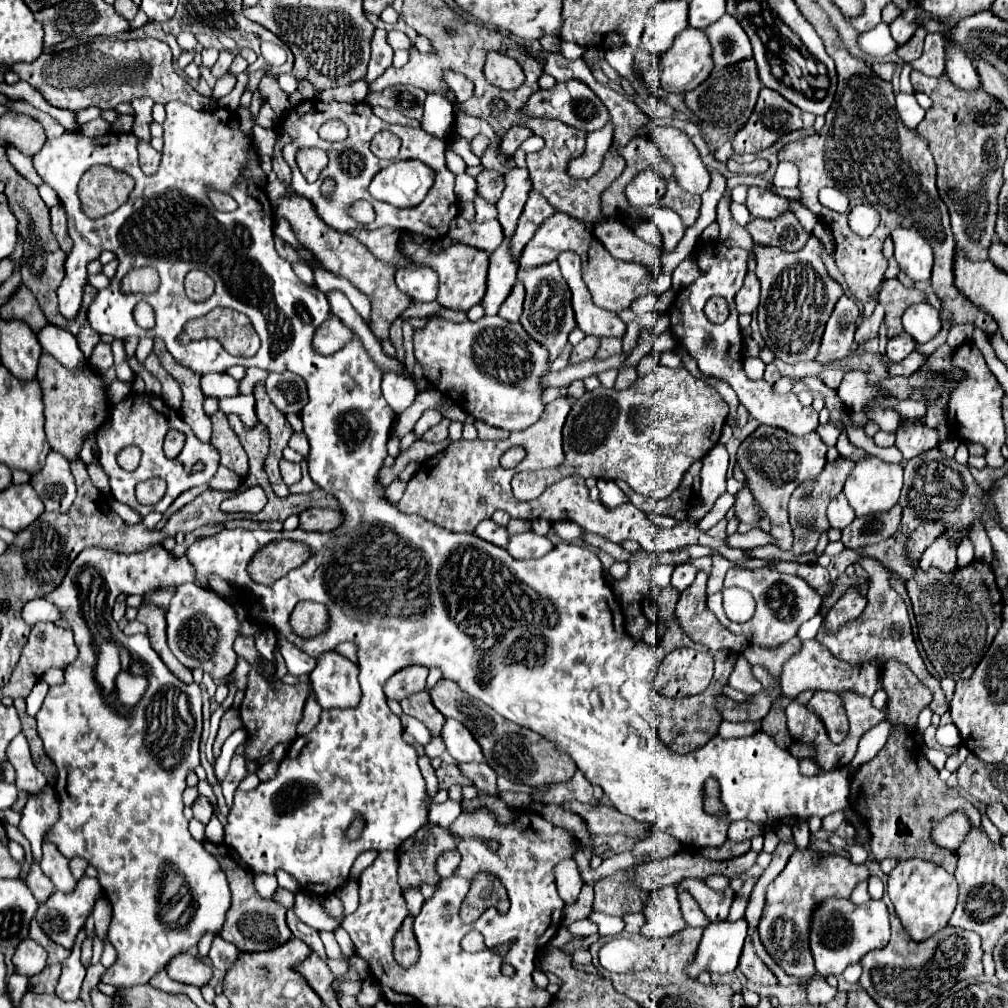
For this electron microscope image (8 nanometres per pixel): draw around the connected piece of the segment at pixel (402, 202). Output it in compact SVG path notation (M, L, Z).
M399 160L383 168L371 182L369 192L381 202L413 208L427 196L435 182L435 170L419 160Z

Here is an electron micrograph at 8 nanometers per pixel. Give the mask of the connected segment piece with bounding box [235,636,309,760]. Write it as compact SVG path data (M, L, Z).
M239 636L235 640L235 652L237 652L237 656L245 656L247 662L251 664L247 694L245 694L243 704L241 704L241 720L243 720L247 736L249 736L247 758L259 760L259 758L265 758L273 750L275 744L289 742L289 740L293 740L297 736L295 728L303 718L303 706L305 706L305 700L309 696L309 686L307 684L287 686L287 684L283 684L279 680L277 680L277 686L271 686L269 680L263 674L259 674L259 670L257 670L259 652L257 652L255 640L251 636L249 638Z

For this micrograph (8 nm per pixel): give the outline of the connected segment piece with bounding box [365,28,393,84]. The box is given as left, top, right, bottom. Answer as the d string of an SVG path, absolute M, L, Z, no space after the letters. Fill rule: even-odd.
M377 28L371 40L371 62L369 62L369 70L365 74L365 82L373 82L375 78L379 78L389 66L393 64L393 50L387 44L387 32Z

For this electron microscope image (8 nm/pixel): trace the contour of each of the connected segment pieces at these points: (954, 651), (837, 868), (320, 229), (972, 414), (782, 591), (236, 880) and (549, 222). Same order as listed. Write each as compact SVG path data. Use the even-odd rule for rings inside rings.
M941 522L921 524L909 536L905 544L907 558L915 568L915 576L905 582L907 594L913 604L919 640L927 652L927 658L939 672L939 676L967 678L969 672L981 662L985 652L989 650L997 630L1003 622L1003 596L997 588L993 568L985 562L973 560L969 566L955 568L953 572L941 572L937 568L929 568L927 572L919 568L921 554L927 546L931 546L941 534L945 526Z
M813 850L793 852L785 870L767 886L767 904L759 922L759 936L763 946L789 976L805 980L815 976L813 956L809 956L809 922L811 910L817 908L817 902L829 896L849 898L857 882L867 878L869 870L863 864L853 864L847 858L835 854L821 856Z
M297 194L289 198L279 198L275 202L275 216L287 218L291 222L291 228L299 242L303 242L321 262L327 270L331 270L337 276L347 278L355 288L359 288L363 294L369 296L371 300L371 330L377 338L387 338L389 336L389 326L393 320L401 314L411 303L411 298L403 295L397 284L395 284L395 266L383 264L377 260L361 242L355 242L353 236L345 232L337 232L331 226L327 226L321 216L317 214L315 206Z
M965 342L959 346L951 360L953 368L959 368L965 372L965 376L959 380L959 384L953 388L949 406L947 406L947 424L953 434L961 436L969 442L979 442L987 448L985 460L993 468L1005 466L1001 448L1005 444L1005 424L1001 418L1001 400L1003 400L1003 388L997 382L997 378L987 368L987 363L979 348L973 342Z
M731 568L723 580L723 588L731 588L731 586L739 586L745 588L747 592L751 592L751 596L757 602L757 612L753 616L753 620L745 622L745 624L735 624L725 616L723 610L723 592L715 592L707 598L707 606L709 610L717 616L717 620L731 630L733 634L743 634L745 638L749 638L749 642L765 646L765 648L775 648L783 642L787 642L789 638L793 638L799 630L799 626L807 620L811 620L819 608L821 608L821 594L817 590L813 590L803 578L797 578L793 574L785 574L773 568L763 568L763 570L745 570L745 568Z
M205 842L203 846L209 854L213 854L217 858L219 864L225 864L227 882L229 882L229 888L233 894L231 908L227 912L227 922L223 924L223 930L219 932L219 936L223 940L235 944L241 952L263 952L263 950L273 950L273 948L285 944L291 938L291 930L285 922L287 908L273 902L271 898L265 900L257 894L255 884L253 884L253 872L249 870L249 866L245 866L245 862L241 862L241 856L231 846L211 844L211 842Z
M555 212L551 218L547 218L539 226L537 234L523 248L519 266L535 268L535 266L549 264L549 262L557 260L557 256L565 250L573 250L581 256L582 278L593 294L593 302L601 308L619 312L623 308L629 308L629 304L635 298L647 294L651 288L653 278L645 266L637 266L635 262L617 262L615 258L611 258L611 254L607 254L607 250L601 246L601 242L593 236L593 224L573 218L569 214L563 214L563 212Z

